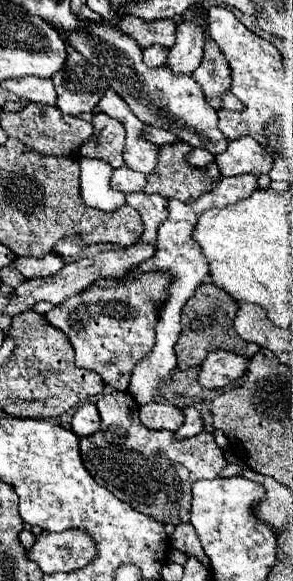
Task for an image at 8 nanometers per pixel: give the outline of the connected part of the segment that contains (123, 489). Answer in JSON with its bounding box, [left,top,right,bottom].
[79,392,227,524]

